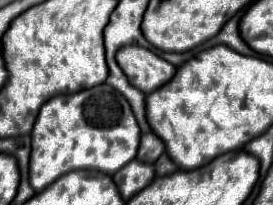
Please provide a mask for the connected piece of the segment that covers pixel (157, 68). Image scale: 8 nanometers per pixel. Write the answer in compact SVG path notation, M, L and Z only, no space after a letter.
M142 46L120 48L116 60L124 74L128 76L130 84L142 90L144 94L150 94L158 90L162 84L170 82L176 72L176 68L170 62Z

